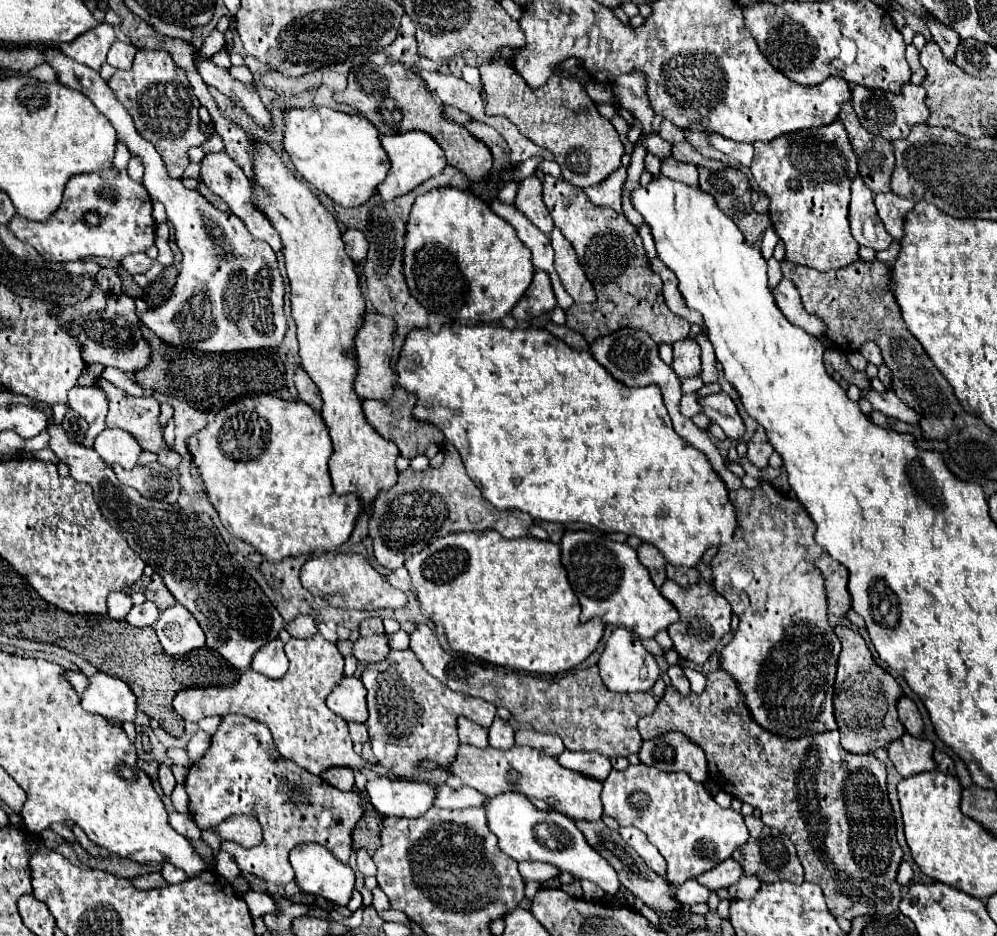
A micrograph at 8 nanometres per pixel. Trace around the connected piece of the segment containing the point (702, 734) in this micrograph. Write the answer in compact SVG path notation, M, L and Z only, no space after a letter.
M725 670L711 672L701 694L691 692L683 696L673 686L667 686L657 710L639 720L643 740L653 740L673 730L683 732L703 748L709 778L721 790L761 810L761 820L767 826L777 828L791 838L797 848L799 862L805 868L805 880L821 886L829 912L835 918L843 916L853 920L859 914L889 914L897 910L901 894L895 876L903 860L903 850L895 836L895 816L885 786L885 762L877 760L873 754L851 754L843 750L837 730L799 740L789 740L765 730L753 720L739 684Z

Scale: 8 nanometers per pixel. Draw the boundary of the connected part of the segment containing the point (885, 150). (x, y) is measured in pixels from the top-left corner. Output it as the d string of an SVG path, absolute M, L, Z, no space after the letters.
M845 102L841 106L837 120L847 130L849 142L859 162L859 174L867 188L871 188L871 192L889 192L889 180L895 166L891 142L867 132L861 126L851 102Z

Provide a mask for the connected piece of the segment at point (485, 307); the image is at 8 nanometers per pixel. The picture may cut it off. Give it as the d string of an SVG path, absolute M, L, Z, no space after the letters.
M433 188L417 196L405 232L405 280L409 294L429 312L463 322L497 322L501 320L529 288L533 280L531 252L517 238L511 224L503 222L481 198L457 188Z

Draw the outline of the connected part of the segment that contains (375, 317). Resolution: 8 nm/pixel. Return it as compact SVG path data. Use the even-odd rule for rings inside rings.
M367 312L365 322L355 338L355 348L357 348L357 360L359 360L359 374L355 378L355 392L359 398L373 398L373 400L387 400L391 398L395 390L395 372L391 368L391 352L393 352L393 342L395 342L395 330L397 324L381 314Z

